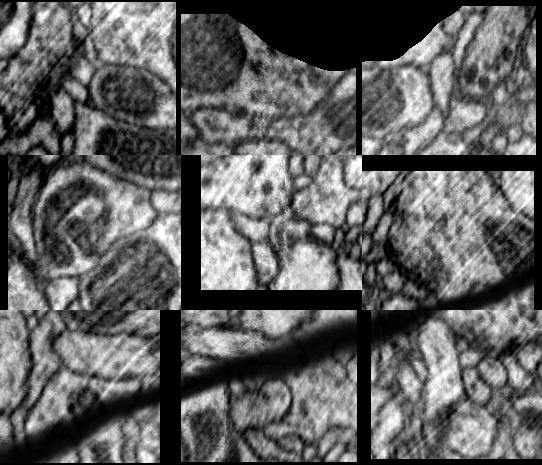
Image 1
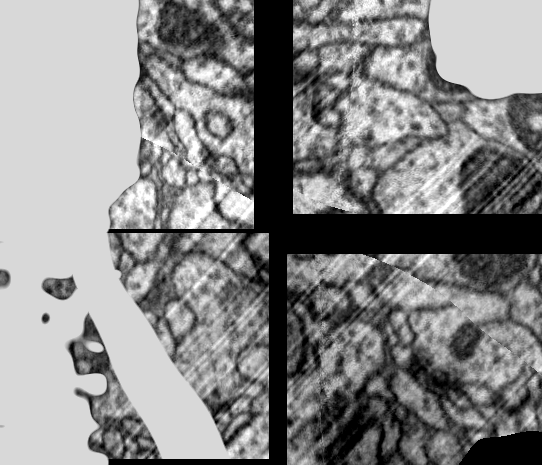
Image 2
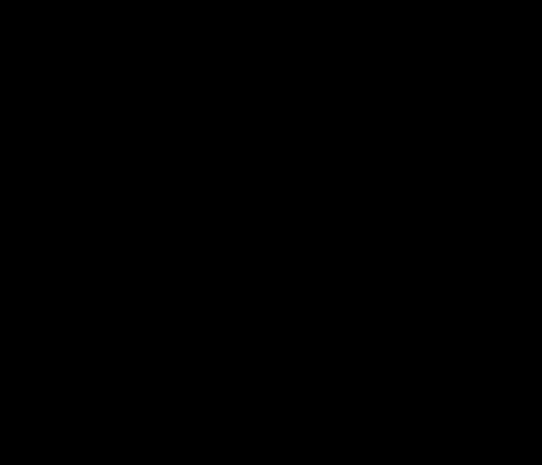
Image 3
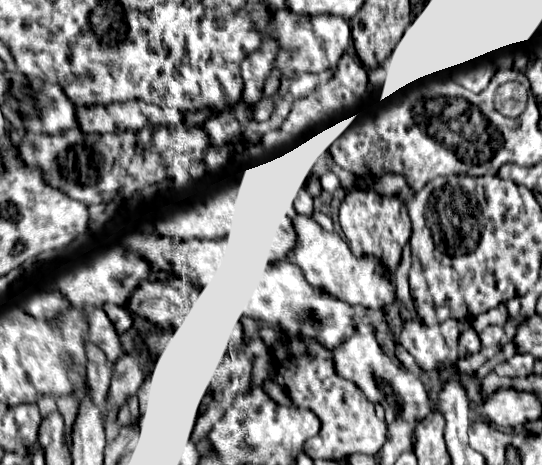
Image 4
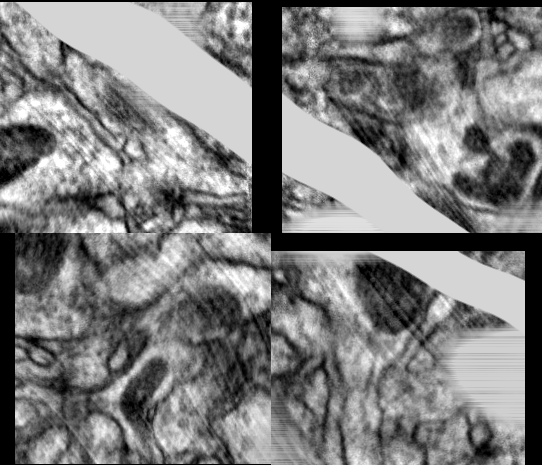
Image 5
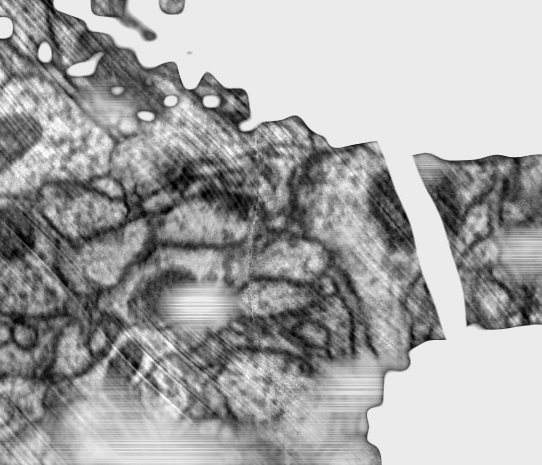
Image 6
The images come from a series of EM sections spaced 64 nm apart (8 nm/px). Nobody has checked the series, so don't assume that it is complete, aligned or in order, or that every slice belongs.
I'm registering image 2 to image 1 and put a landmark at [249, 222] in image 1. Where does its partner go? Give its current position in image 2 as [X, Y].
[383, 149]

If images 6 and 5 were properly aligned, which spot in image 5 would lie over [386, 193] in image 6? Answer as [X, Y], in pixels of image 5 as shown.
[376, 269]

